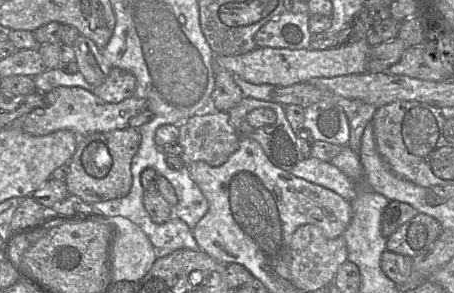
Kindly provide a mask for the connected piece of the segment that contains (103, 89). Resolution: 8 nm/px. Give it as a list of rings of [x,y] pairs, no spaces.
[[[112,67],[104,82],[93,88],[93,93],[108,103],[119,103],[134,96],[136,78],[128,70]]]

